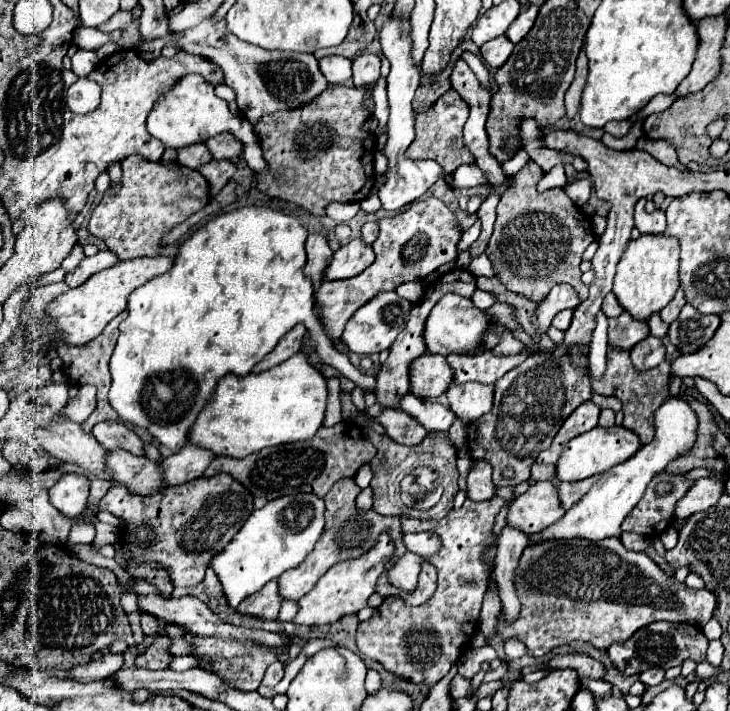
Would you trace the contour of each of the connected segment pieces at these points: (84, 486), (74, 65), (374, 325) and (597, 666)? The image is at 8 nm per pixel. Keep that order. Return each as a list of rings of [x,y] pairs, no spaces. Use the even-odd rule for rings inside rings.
[[[65,473],[61,479],[49,489],[51,503],[65,515],[73,517],[75,513],[81,513],[83,505],[87,505],[89,499],[91,481],[85,475],[79,473]]]
[[[77,51],[75,55],[71,55],[71,69],[77,73],[77,77],[85,77],[87,73],[91,73],[91,69],[95,69],[97,65],[97,55],[91,51]]]
[[[395,291],[381,293],[379,297],[373,297],[367,305],[363,305],[363,309],[359,309],[355,317],[351,317],[351,321],[347,321],[343,331],[343,341],[353,353],[361,353],[361,355],[381,353],[383,349],[389,349],[395,337],[405,329],[409,311],[411,311],[411,301],[401,299]]]
[[[567,653],[567,655],[555,655],[553,659],[547,661],[545,671],[551,669],[565,669],[565,667],[575,667],[577,673],[583,679],[603,679],[607,675],[607,669],[601,661],[589,657],[589,655],[581,655],[581,653]]]

